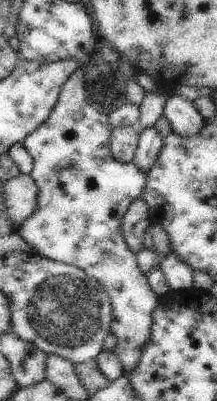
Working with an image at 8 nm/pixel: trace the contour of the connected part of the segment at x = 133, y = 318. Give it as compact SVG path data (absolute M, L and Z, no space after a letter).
M81 67L74 70L62 85L60 93L46 121L37 127L24 140L24 147L33 157L33 169L30 177L38 187L38 197L34 215L22 223L17 232L20 237L34 247L36 253L48 259L74 265L94 277L110 295L113 317L109 333L116 337L116 355L122 361L124 373L134 371L140 363L142 352L152 335L154 323L154 309L158 307L161 298L152 291L147 274L138 268L138 261L133 251L130 251L124 237L122 237L122 218L135 199L142 197L146 187L146 175L140 171L134 162L120 163L110 155L110 139L112 127L109 115L99 112L86 101L86 85L84 85L84 71Z

